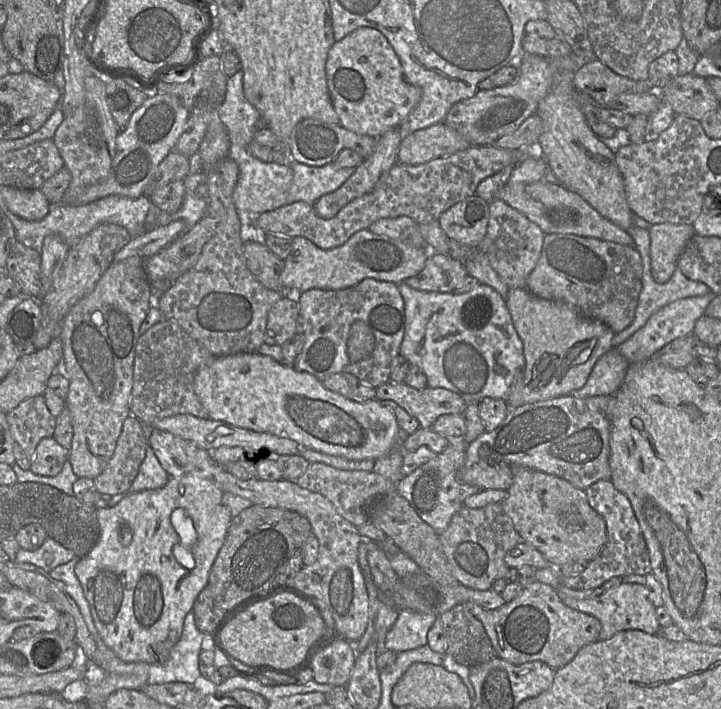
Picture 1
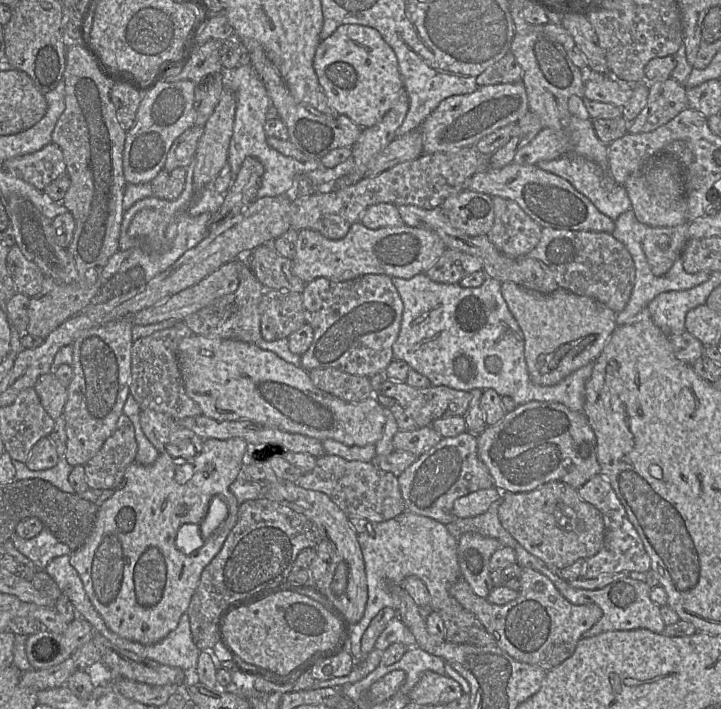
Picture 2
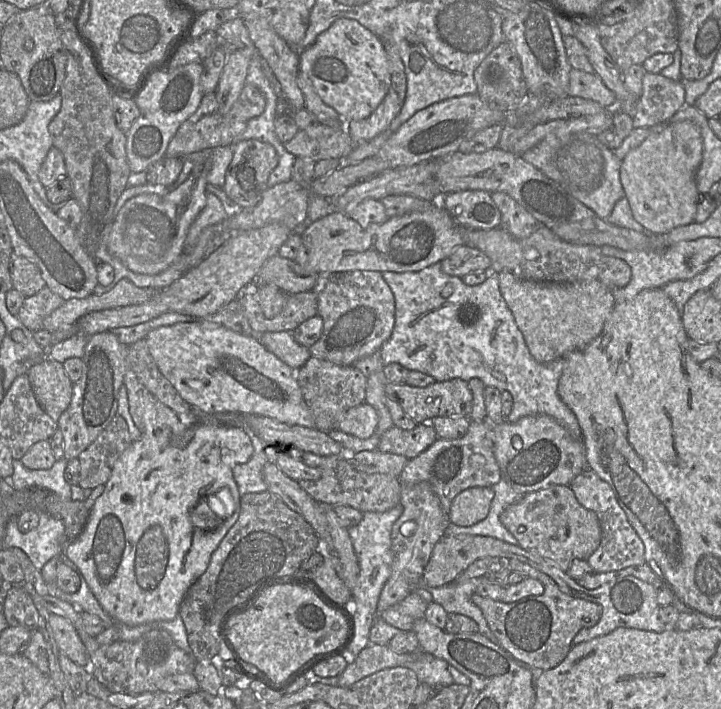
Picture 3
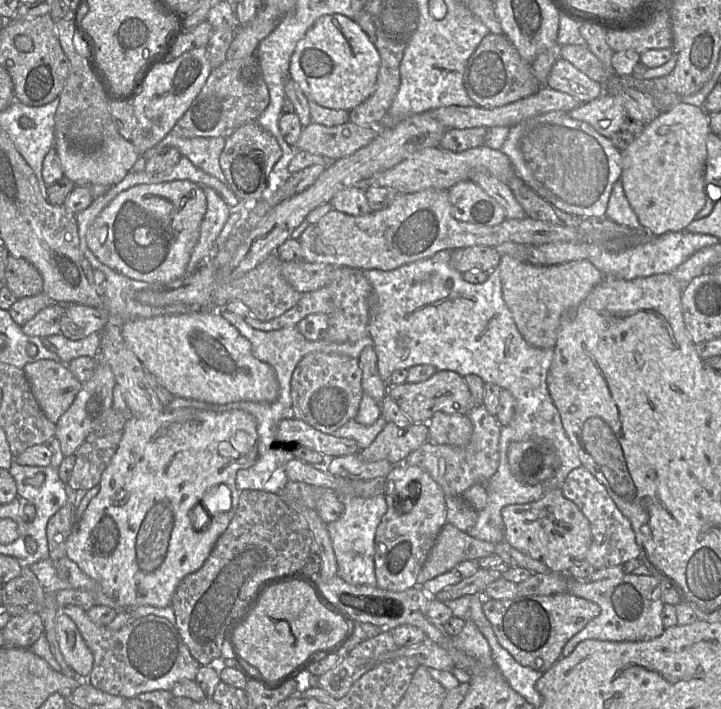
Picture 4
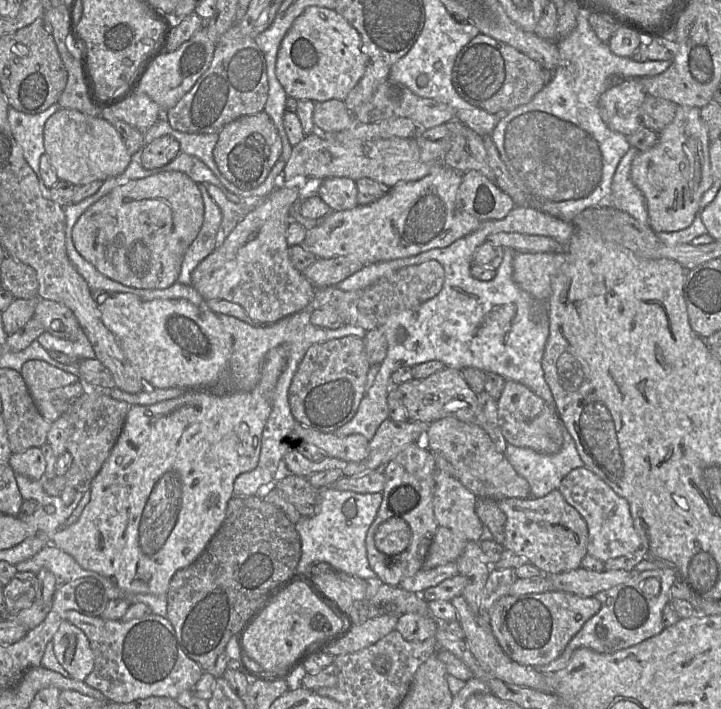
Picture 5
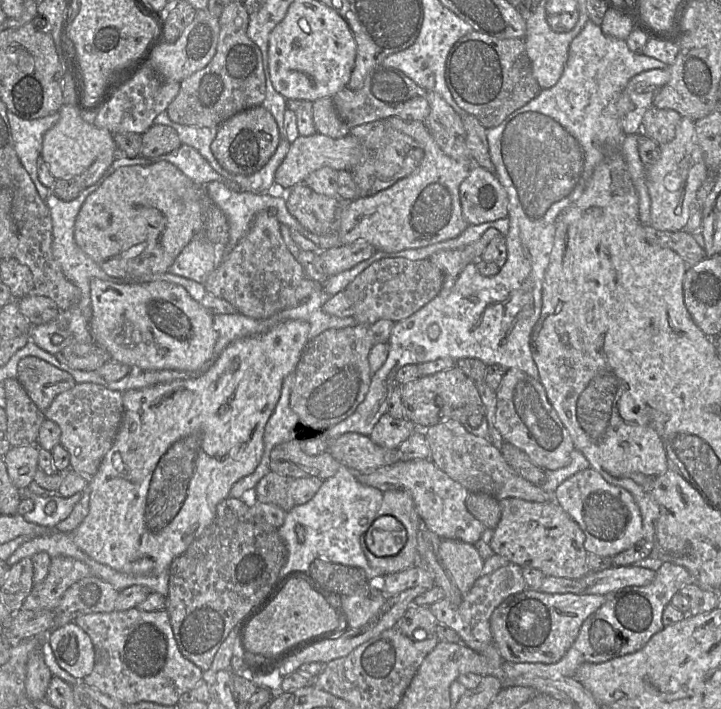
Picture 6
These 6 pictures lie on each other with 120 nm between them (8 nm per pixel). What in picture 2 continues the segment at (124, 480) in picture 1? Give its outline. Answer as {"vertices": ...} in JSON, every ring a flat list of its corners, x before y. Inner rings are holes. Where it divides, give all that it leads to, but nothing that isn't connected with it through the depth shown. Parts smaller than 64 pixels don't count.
{"vertices":[[121,414,113,434,99,452,84,464,89,488,118,488,127,468,135,462,137,448,134,426,126,415]]}

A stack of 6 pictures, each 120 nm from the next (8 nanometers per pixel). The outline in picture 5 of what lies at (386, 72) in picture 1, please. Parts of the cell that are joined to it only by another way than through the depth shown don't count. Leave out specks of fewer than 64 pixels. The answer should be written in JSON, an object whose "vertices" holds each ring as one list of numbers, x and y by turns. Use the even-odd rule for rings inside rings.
{"vertices":[[309,6,295,19,281,42,276,61,276,76,287,95,313,102,331,99,344,101,363,77,365,69,366,56,362,51,362,38,358,30,335,9,321,6]]}

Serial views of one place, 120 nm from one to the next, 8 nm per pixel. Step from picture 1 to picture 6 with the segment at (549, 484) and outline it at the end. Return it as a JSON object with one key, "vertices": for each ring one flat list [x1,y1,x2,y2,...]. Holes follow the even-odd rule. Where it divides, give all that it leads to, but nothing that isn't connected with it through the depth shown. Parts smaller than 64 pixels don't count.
{"vertices":[[506,498,499,501,502,511,501,519,494,529,489,543,495,554,507,558,510,562,523,567,533,567,545,576,554,576,579,580,591,572,584,543,585,533,569,514,553,499,547,502,530,502,519,498]]}

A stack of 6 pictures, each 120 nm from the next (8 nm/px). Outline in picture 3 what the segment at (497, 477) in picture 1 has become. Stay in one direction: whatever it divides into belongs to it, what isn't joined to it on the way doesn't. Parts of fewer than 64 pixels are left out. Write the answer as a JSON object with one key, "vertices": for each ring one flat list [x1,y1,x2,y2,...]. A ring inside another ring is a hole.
{"vertices":[[549,415,524,416,513,423,505,420,499,425,492,425,492,433,500,476,520,494,552,485,570,485,576,476,588,468,581,438,573,438,564,426]]}

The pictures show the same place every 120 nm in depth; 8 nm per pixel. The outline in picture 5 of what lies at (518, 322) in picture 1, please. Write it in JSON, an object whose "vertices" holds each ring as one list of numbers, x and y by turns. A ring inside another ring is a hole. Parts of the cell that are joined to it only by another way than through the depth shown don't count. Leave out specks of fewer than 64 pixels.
{"vertices":[[566,252,516,253,513,258,513,280,543,304,551,295,551,279,566,261]]}

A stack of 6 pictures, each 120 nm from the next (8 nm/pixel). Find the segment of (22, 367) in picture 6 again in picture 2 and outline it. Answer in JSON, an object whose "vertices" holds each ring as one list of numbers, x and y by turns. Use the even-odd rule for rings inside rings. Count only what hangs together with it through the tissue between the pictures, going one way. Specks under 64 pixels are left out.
{"vertices":[[54,372,41,375,34,386,42,406,56,420,63,415,68,399,68,390,55,376]]}

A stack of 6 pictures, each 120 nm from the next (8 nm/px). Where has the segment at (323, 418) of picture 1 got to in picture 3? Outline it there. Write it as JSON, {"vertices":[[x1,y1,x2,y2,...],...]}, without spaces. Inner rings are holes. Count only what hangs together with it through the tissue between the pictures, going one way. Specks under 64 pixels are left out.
{"vertices":[[194,320,156,328,147,334,145,341,159,371,195,411,204,414,256,415,288,425,315,428,313,415,303,399,296,379,296,371,257,339,240,335,219,324],[366,402,348,409,341,417,337,430,360,439,372,436,377,428,377,411]]}

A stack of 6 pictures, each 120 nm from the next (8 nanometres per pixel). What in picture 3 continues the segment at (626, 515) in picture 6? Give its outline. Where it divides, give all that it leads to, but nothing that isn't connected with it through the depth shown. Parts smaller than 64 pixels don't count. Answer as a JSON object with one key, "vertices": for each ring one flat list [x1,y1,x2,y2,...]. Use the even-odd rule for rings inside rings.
{"vertices":[[587,468,570,483,579,503,586,509,595,512,601,526,599,547,587,559,595,573,616,571,629,566,640,566,645,563,645,547,635,529,629,523,624,510,617,502,610,485,601,479,593,470]]}

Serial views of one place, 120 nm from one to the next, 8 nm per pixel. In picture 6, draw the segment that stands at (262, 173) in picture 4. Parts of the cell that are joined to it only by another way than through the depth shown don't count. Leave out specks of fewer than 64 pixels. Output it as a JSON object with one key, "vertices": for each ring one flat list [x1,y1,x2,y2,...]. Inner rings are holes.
{"vertices":[[260,105,243,110,221,123,211,144,211,151,225,170,233,174,251,175,268,163,280,140,280,132,274,117]]}

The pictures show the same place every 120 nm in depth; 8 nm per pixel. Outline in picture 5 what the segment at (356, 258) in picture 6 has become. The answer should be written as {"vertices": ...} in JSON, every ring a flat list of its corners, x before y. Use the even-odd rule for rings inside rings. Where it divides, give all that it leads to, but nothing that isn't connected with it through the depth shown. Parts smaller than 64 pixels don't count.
{"vertices":[[346,256,317,258,302,273,315,289,336,286,364,267,360,261]]}

